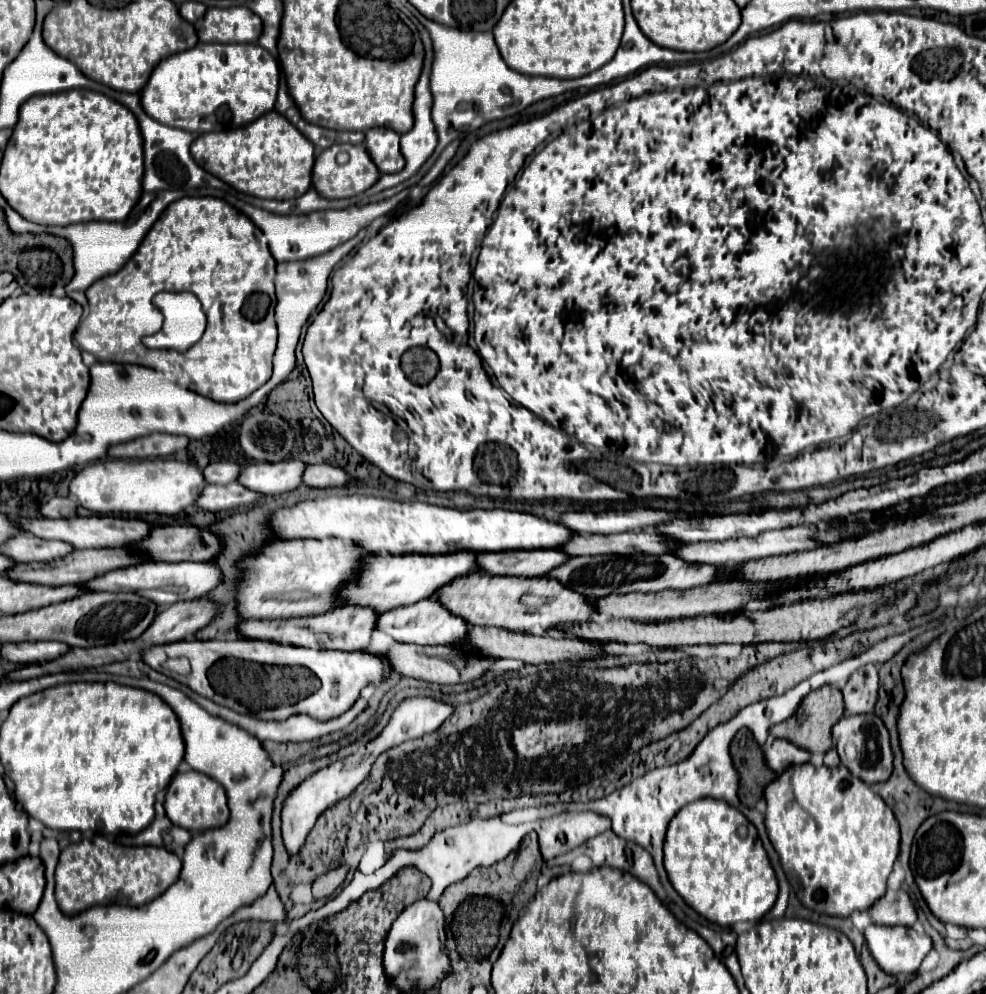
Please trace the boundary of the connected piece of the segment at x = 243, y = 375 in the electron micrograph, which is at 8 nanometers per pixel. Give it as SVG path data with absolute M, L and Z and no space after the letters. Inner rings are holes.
M186 196L172 202L162 212L158 222L146 234L138 252L126 262L122 270L94 282L86 290L90 314L78 324L74 338L82 350L94 354L102 362L144 364L148 368L156 368L158 372L178 376L178 384L186 384L186 388L192 388L192 392L200 392L200 396L208 396L210 400L244 400L272 376L272 356L278 336L274 312L270 312L276 304L274 276L276 260L272 260L272 254L268 252L268 240L264 240L264 232L260 232L260 228L256 228L256 224L252 224L244 212L214 196ZM164 290L184 290L196 294L206 312L206 332L192 348L188 348L188 352L150 350L142 344L144 336L162 328L164 318L152 305L152 296Z

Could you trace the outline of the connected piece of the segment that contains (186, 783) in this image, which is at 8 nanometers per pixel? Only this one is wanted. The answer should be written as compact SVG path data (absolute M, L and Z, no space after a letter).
M194 770L178 772L174 776L174 780L168 786L164 806L166 806L168 818L178 826L188 828L190 832L220 828L220 826L224 826L228 822L228 806L226 806L224 788L216 780L212 780L210 776L194 772Z

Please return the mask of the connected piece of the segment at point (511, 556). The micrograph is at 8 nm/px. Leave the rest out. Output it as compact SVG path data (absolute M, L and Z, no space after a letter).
M530 548L478 554L478 566L500 576L546 576L570 556L562 548Z

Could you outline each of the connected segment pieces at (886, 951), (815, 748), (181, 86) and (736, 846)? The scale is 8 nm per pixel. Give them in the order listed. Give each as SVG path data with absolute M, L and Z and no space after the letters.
M870 924L864 936L874 960L890 974L916 972L922 958L932 948L930 936L906 926Z
M826 684L810 692L798 708L798 714L804 716L804 722L798 722L792 734L792 742L812 754L828 752L832 748L830 730L838 722L842 712L844 704L840 690Z
M196 44L196 48L178 52L160 62L148 84L142 90L142 108L154 120L168 124L172 128L182 128L188 132L208 132L218 126L246 126L266 112L274 110L276 92L280 84L280 68L274 56L260 48L260 44Z
M696 800L672 818L664 840L664 868L684 902L720 926L760 920L778 896L776 874L756 828L724 800Z

